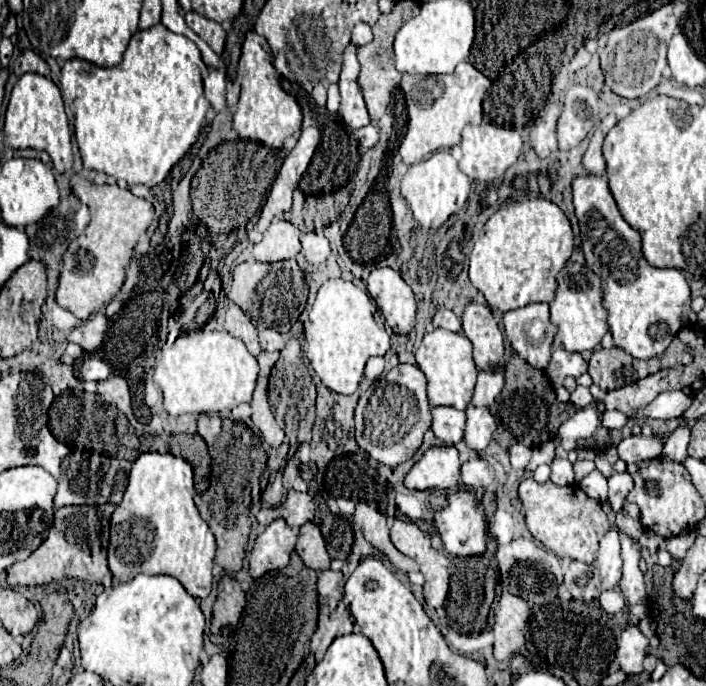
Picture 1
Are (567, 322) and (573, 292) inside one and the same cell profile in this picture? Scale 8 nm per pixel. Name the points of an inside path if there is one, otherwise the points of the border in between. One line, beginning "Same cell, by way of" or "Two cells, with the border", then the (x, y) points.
Same cell, by way of (574, 307)

